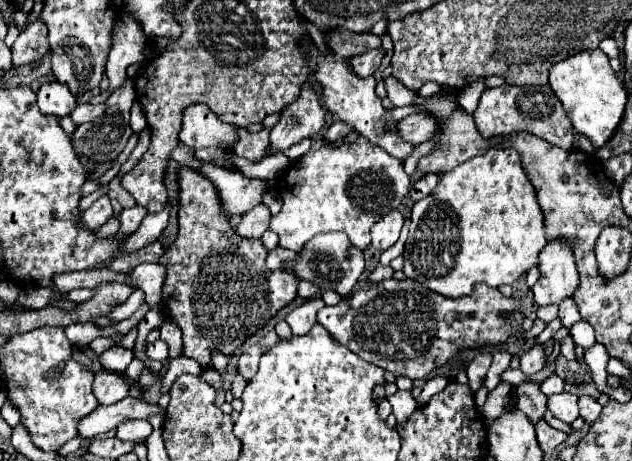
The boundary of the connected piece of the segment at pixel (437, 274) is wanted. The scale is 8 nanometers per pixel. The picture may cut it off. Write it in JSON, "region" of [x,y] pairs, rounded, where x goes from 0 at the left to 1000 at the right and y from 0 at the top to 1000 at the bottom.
{"region":[[[772,321],[766,325],[763,334],[737,347],[734,356],[722,360],[718,369],[706,373],[696,382],[696,395],[693,403],[687,408],[684,421],[677,421],[671,434],[658,438],[655,451],[652,451],[652,477],[649,477],[649,503],[646,503],[646,521],[642,521],[642,534],[639,534],[639,594],[649,603],[649,607],[658,607],[665,612],[668,620],[674,620],[677,629],[684,633],[693,633],[699,642],[712,642],[712,646],[725,646],[725,642],[737,642],[747,633],[747,620],[756,616],[756,612],[769,612],[772,620],[778,625],[788,625],[794,616],[810,616],[816,612],[826,594],[832,594],[842,577],[848,577],[851,568],[851,547],[864,534],[864,495],[861,495],[861,460],[851,443],[851,430],[848,430],[848,412],[842,403],[842,395],[835,390],[835,382],[829,377],[829,364],[826,364],[826,343],[823,343],[823,330],[816,321]]]}

